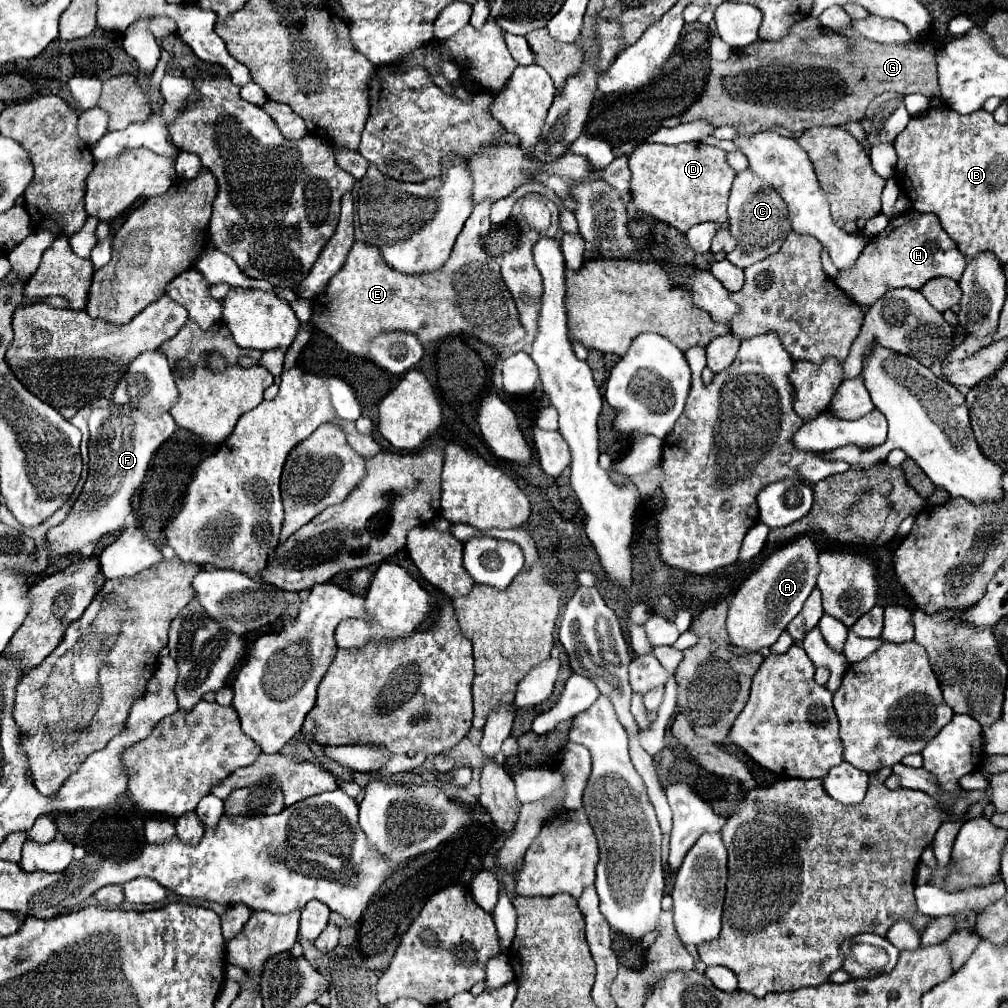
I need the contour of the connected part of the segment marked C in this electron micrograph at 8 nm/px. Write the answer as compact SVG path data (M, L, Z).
M750 169L738 173L734 179L730 201L728 201L728 215L730 215L728 229L732 237L738 241L738 247L732 253L728 253L726 259L742 269L776 253L782 247L786 235L792 231L788 221L788 209L782 197L772 187L762 185L762 181Z

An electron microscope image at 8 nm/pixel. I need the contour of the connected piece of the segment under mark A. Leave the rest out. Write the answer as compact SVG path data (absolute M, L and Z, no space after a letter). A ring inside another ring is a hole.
M798 537L792 543L786 543L782 549L774 551L730 599L726 621L730 643L750 653L758 653L760 649L774 645L816 587L818 573L818 549L810 537Z

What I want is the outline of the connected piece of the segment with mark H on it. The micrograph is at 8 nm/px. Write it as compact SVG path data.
M908 209L896 221L890 221L884 233L872 237L856 265L848 271L840 271L834 283L858 305L874 305L886 291L898 287L922 289L922 285L934 277L950 277L958 281L966 269L966 257L958 251L956 243L942 229L940 221L932 213L918 213Z

